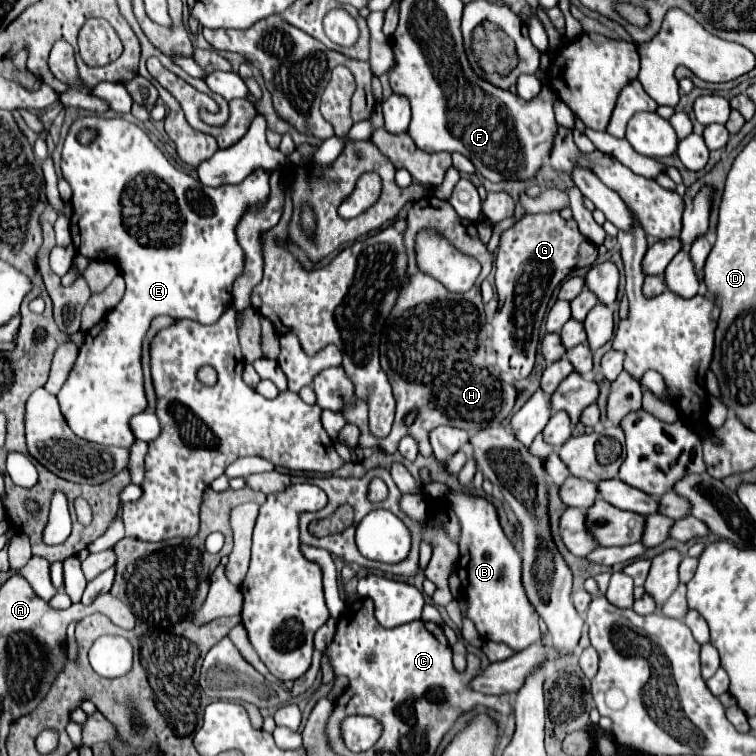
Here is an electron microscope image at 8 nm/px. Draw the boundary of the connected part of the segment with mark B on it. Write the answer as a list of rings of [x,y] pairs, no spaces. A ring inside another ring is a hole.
[[[466,492],[452,494],[452,510],[456,512],[462,534],[460,534],[460,570],[462,592],[468,598],[468,618],[476,624],[478,632],[492,642],[502,642],[514,652],[540,642],[538,614],[532,610],[522,582],[520,582],[520,554],[506,538],[496,506],[482,496],[470,496]],[[478,528],[478,530],[476,530]]]

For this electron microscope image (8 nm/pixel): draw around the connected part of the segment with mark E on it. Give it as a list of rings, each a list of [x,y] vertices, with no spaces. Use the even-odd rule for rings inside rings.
[[[86,116],[86,118],[78,118],[68,136],[66,136],[66,142],[64,142],[64,150],[62,150],[62,162],[60,162],[60,168],[62,168],[62,178],[70,184],[72,188],[72,242],[76,246],[76,252],[82,254],[84,258],[96,258],[96,260],[102,260],[102,262],[114,262],[118,266],[118,272],[124,276],[126,280],[126,292],[124,292],[124,298],[116,304],[114,310],[110,310],[110,314],[106,314],[94,328],[90,328],[86,332],[86,338],[84,338],[84,346],[80,348],[80,354],[76,358],[76,366],[72,368],[72,374],[68,376],[68,382],[64,384],[64,388],[58,392],[58,400],[60,400],[60,408],[64,410],[64,418],[68,422],[68,426],[72,428],[74,434],[78,434],[80,438],[88,440],[88,442],[96,442],[96,444],[104,444],[104,446],[124,446],[124,448],[130,448],[136,440],[132,428],[130,428],[130,420],[132,416],[136,414],[142,414],[146,408],[148,408],[148,400],[146,400],[146,394],[144,394],[144,374],[142,374],[142,342],[146,338],[146,332],[150,328],[150,322],[156,318],[156,316],[172,316],[172,318],[190,318],[190,320],[196,320],[200,324],[212,324],[212,322],[218,322],[218,318],[224,314],[226,308],[232,306],[232,286],[234,282],[242,276],[244,272],[244,250],[240,248],[238,240],[236,240],[236,226],[238,222],[242,220],[242,216],[250,210],[250,208],[260,208],[266,204],[268,196],[270,196],[270,174],[268,170],[264,168],[258,168],[254,170],[242,184],[236,184],[236,186],[220,186],[220,188],[206,188],[200,180],[194,180],[192,176],[176,170],[168,160],[166,156],[156,148],[156,144],[146,136],[146,132],[142,128],[138,128],[136,124],[132,122],[126,122],[126,120],[108,120],[108,118],[102,118],[102,116]],[[82,130],[94,130],[96,132],[96,138],[90,142],[90,144],[80,144],[78,142],[78,134]]]

